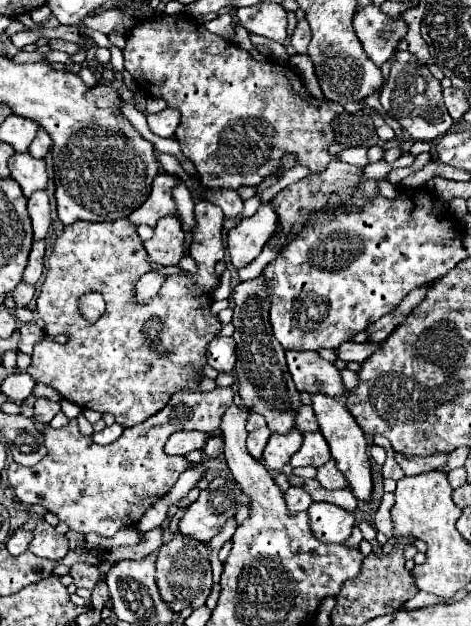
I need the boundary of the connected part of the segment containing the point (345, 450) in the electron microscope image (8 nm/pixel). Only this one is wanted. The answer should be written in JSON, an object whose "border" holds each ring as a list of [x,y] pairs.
{"border":[[[311,395],[311,403],[313,403],[317,423],[319,423],[319,431],[327,439],[327,443],[331,447],[331,455],[337,461],[337,469],[347,477],[353,495],[359,501],[369,501],[371,491],[373,491],[371,465],[369,465],[369,457],[367,457],[367,439],[365,439],[361,427],[355,423],[355,419],[347,411],[347,407],[343,407],[337,399],[331,399],[329,395]]]}

